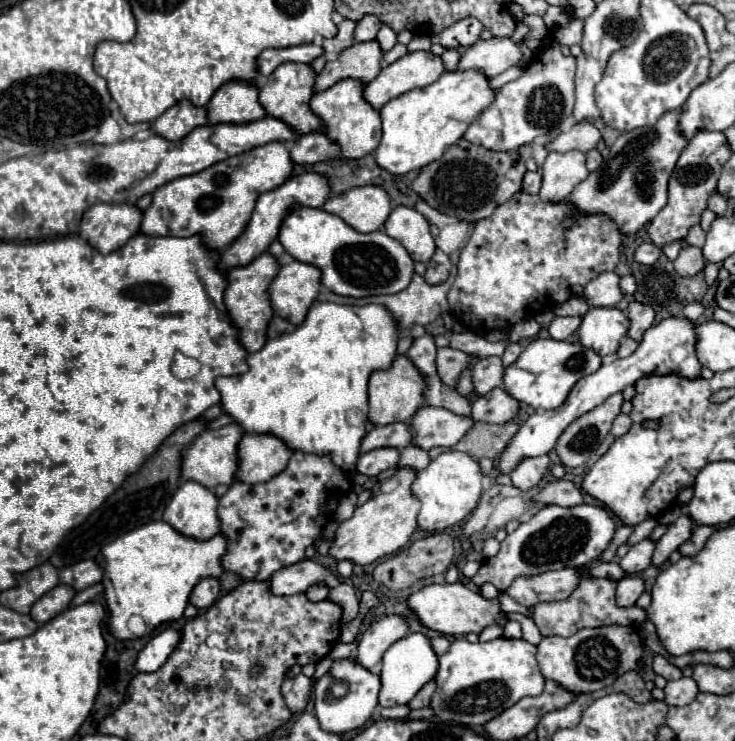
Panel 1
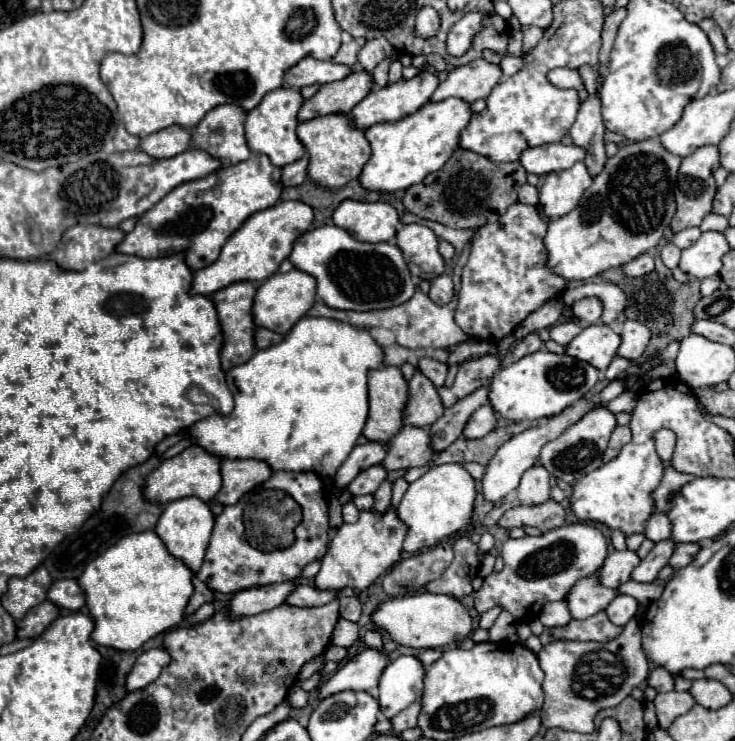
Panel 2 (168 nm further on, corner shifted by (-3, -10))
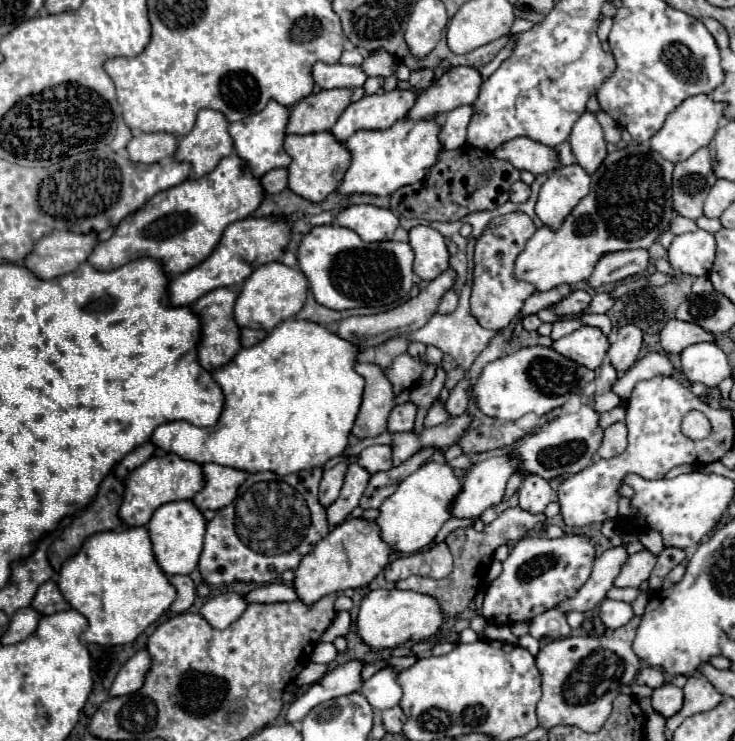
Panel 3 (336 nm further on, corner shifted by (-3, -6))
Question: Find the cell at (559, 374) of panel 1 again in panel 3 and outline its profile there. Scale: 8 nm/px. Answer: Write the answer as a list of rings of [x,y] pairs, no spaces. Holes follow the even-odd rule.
[[[535,345],[535,347],[521,347],[511,355],[487,363],[473,387],[473,393],[477,397],[479,409],[485,415],[503,421],[517,421],[519,417],[531,411],[537,415],[545,415],[561,407],[565,401],[571,399],[571,395],[577,395],[593,379],[595,371],[563,357],[551,347]]]

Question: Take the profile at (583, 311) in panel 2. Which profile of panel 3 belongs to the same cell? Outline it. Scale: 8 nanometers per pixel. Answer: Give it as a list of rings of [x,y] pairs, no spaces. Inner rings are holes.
[[[573,291],[569,297],[565,297],[561,303],[553,307],[557,315],[573,315],[587,309],[591,303],[591,295],[587,291]]]

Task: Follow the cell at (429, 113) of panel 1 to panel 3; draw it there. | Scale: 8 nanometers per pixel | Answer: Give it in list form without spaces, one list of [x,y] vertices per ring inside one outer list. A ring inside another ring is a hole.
[[[399,119],[391,129],[385,131],[357,131],[345,145],[351,151],[351,167],[347,169],[339,191],[345,195],[351,193],[371,193],[371,195],[391,195],[403,185],[417,183],[427,175],[427,171],[437,163],[441,151],[439,141],[441,123],[433,119]]]

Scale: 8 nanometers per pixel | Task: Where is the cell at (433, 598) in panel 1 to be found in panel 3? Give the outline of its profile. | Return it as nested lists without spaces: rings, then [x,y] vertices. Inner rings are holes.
[[[377,589],[365,595],[359,607],[357,631],[361,639],[377,649],[393,649],[403,643],[419,643],[439,635],[439,629],[445,621],[443,607],[433,595],[417,593],[417,591],[401,591],[401,589]]]

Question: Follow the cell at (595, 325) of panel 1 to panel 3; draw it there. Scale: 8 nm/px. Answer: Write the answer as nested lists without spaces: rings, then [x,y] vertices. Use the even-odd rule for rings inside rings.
[[[583,325],[571,335],[553,341],[553,349],[589,369],[599,369],[609,349],[609,339],[601,329]]]

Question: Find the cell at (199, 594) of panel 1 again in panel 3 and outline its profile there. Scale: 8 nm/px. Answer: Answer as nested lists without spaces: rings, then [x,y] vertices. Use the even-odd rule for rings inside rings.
[[[173,575],[169,579],[171,579],[171,583],[177,589],[177,599],[171,605],[171,611],[173,613],[185,613],[195,601],[195,595],[197,595],[195,583],[193,583],[193,579],[189,575]]]

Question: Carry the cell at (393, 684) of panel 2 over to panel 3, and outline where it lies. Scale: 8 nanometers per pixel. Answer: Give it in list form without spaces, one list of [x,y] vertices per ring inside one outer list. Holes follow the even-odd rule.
[[[383,667],[363,683],[363,695],[367,697],[373,709],[383,711],[395,707],[401,701],[403,689],[397,683],[397,675],[399,671],[395,667]]]

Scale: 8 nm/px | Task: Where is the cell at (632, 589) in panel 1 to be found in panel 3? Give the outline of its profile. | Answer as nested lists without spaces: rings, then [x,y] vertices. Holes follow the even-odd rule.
[[[605,599],[605,601],[601,603],[599,617],[601,617],[601,621],[607,625],[607,629],[613,631],[613,629],[619,629],[619,627],[623,627],[625,623],[631,621],[633,609],[631,609],[631,603]]]

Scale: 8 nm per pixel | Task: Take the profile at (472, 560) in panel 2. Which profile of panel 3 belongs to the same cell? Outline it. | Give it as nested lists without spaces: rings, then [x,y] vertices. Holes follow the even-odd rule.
[[[513,507],[513,509],[507,509],[503,511],[491,525],[487,525],[481,533],[477,533],[473,527],[465,527],[465,529],[455,529],[447,535],[445,543],[449,545],[453,557],[455,557],[455,563],[453,563],[453,571],[449,577],[445,579],[427,579],[427,577],[409,577],[409,579],[403,579],[399,581],[395,587],[397,589],[411,589],[411,591],[419,591],[419,593],[429,593],[433,597],[437,597],[437,601],[441,603],[443,611],[445,611],[445,617],[453,617],[457,613],[461,613],[469,599],[475,597],[475,593],[479,589],[485,587],[485,575],[487,575],[487,569],[491,565],[491,559],[493,559],[493,553],[499,545],[505,545],[507,541],[519,541],[529,529],[535,527],[535,523],[545,523],[547,517],[543,513],[529,513],[529,511],[523,511],[521,507]]]

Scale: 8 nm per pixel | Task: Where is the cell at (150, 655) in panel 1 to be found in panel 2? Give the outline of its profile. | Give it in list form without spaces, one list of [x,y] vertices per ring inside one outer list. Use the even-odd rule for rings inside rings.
[[[149,649],[149,651],[143,651],[131,673],[127,675],[127,681],[125,681],[125,691],[131,693],[131,691],[139,691],[139,689],[145,689],[149,683],[153,683],[161,669],[169,665],[169,655],[165,649]]]

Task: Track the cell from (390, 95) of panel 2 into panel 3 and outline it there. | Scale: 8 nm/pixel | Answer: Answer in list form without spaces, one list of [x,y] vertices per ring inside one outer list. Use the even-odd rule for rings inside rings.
[[[411,89],[367,95],[343,111],[331,133],[339,141],[347,141],[359,129],[389,129],[395,121],[407,117],[409,107],[413,107],[415,101],[417,93]]]

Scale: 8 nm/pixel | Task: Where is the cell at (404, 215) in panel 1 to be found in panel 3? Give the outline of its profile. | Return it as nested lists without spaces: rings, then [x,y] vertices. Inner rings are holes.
[[[417,225],[409,231],[409,245],[415,253],[413,271],[425,279],[433,281],[449,267],[449,253],[445,247],[445,237],[427,225]]]

